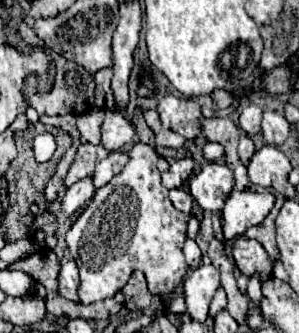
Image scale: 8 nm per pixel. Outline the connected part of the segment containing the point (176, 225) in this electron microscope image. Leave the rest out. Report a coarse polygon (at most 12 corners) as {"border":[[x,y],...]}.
{"border":[[156,150],[124,170],[66,232],[80,304],[134,270],[168,296],[188,272],[190,216],[162,188]]}

